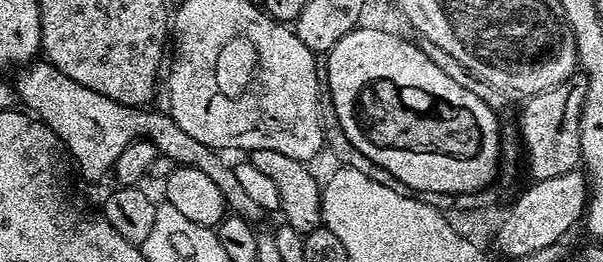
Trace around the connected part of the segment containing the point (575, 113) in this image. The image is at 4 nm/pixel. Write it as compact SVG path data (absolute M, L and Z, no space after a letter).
M576 74L566 84L522 101L523 113L518 113L517 125L523 139L525 168L531 171L532 181L557 178L557 174L576 171L581 161L581 110L587 93L587 82Z

